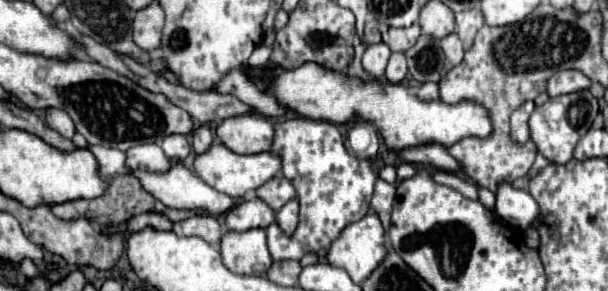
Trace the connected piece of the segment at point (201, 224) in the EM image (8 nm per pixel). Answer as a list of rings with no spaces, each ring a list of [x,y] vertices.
[[[192,216],[188,220],[176,222],[174,232],[178,236],[200,236],[210,244],[218,244],[222,238],[222,228],[214,216]]]

